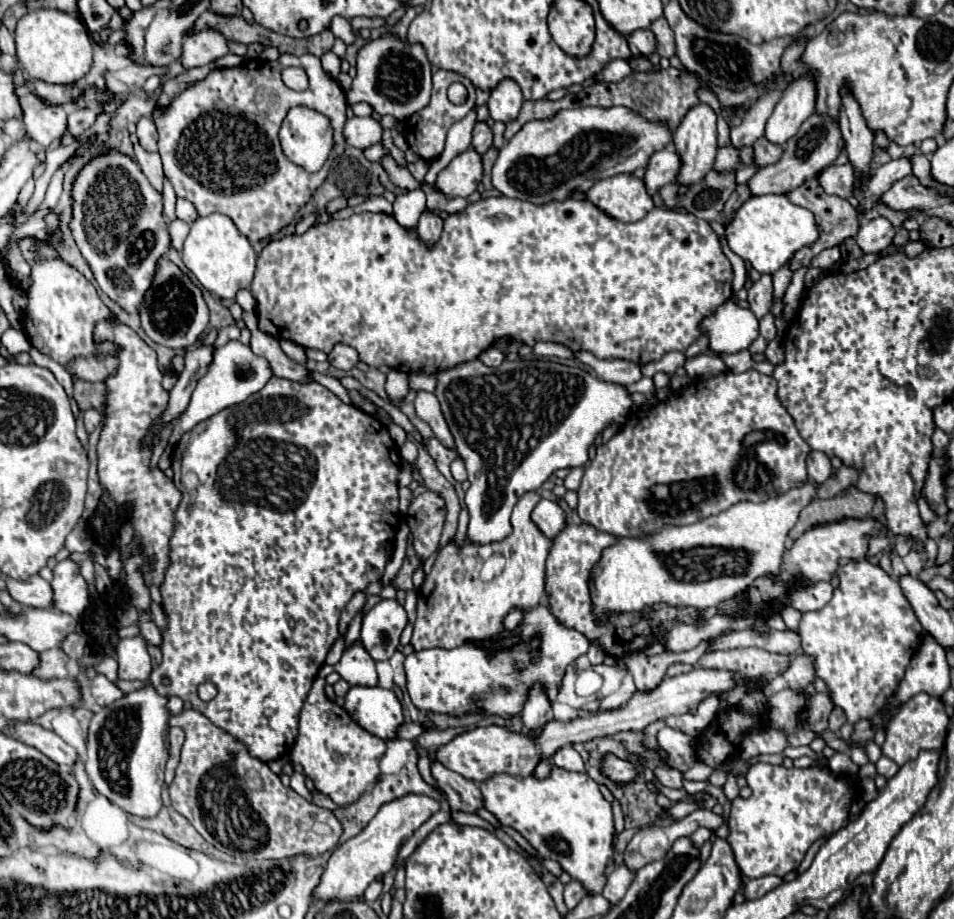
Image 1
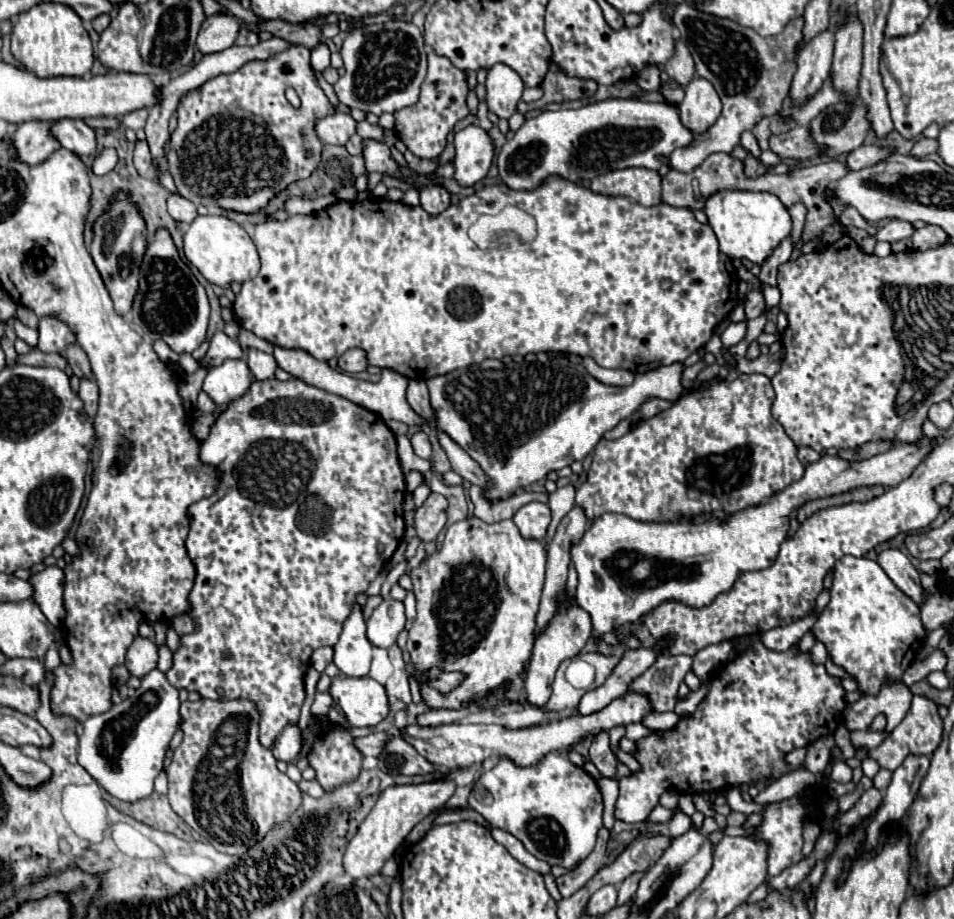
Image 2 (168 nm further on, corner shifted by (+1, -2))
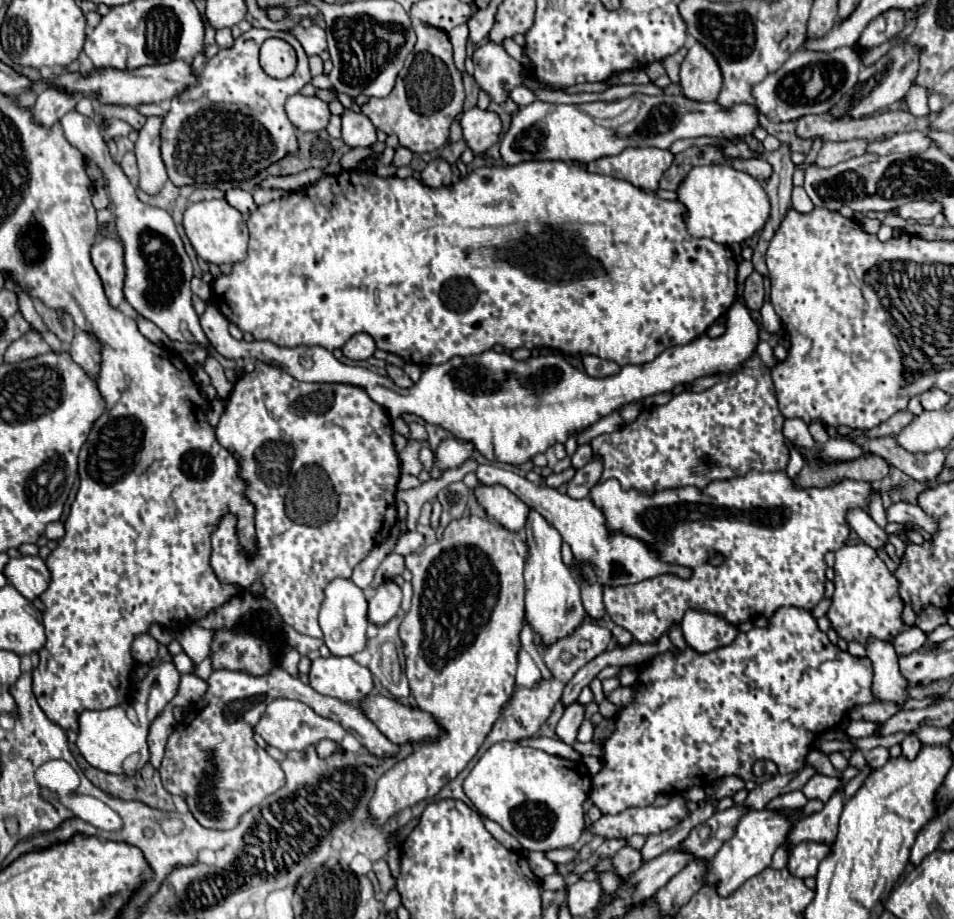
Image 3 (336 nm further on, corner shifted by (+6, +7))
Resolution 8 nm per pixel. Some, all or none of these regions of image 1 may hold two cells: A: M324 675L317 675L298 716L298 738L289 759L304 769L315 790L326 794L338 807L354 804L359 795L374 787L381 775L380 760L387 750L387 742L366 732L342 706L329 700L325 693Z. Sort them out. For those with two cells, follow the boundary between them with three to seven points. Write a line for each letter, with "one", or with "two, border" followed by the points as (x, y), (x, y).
A: one

